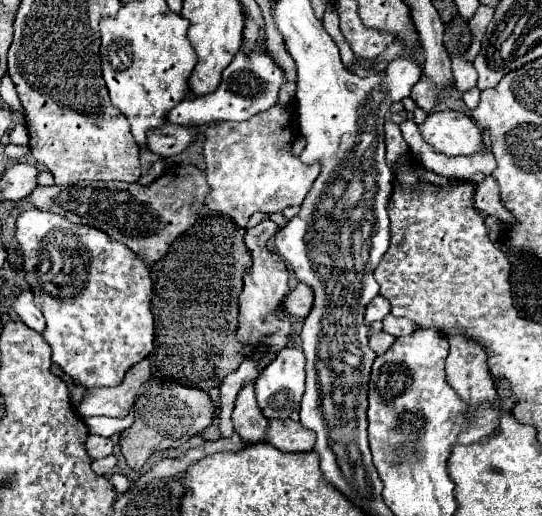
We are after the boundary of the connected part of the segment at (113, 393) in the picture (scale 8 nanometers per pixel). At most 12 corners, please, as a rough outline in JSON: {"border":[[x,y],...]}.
{"border":[[148,360],[126,372],[120,386],[90,388],[82,416],[128,416],[151,374]]}

